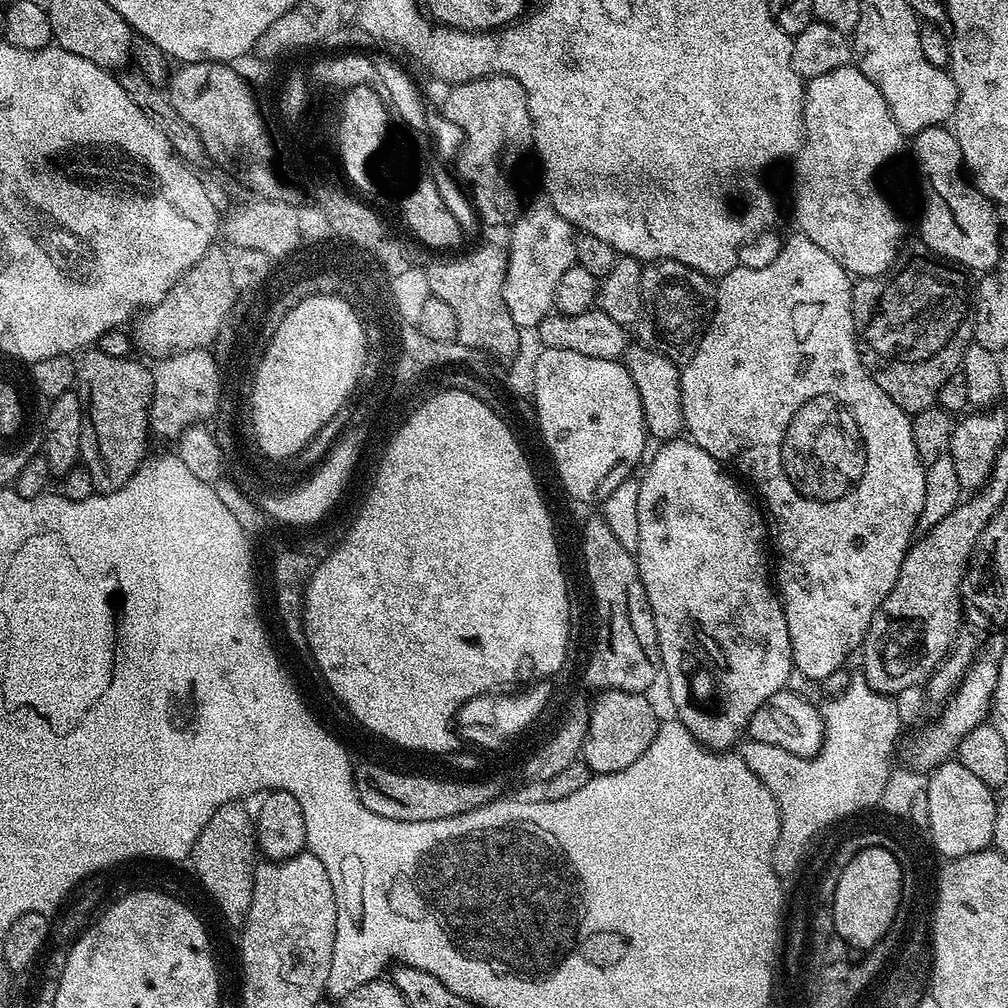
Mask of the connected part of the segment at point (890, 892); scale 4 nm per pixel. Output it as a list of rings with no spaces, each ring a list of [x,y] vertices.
[[[866,848],[854,854],[837,879],[832,898],[832,927],[849,949],[869,950],[888,932],[900,908],[900,866],[890,850]]]

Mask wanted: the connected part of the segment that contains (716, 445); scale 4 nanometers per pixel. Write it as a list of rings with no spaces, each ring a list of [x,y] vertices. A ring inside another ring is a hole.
[[[795,234],[780,248],[780,253],[769,264],[761,268],[731,268],[725,276],[719,277],[714,288],[714,307],[708,329],[700,339],[698,350],[680,368],[680,389],[682,390],[682,414],[684,415],[684,432],[706,454],[725,466],[737,468],[750,483],[756,487],[758,495],[764,499],[763,507],[768,507],[767,515],[776,519],[776,552],[780,555],[780,568],[788,579],[788,589],[782,592],[782,603],[786,614],[786,626],[790,634],[790,650],[792,651],[792,667],[808,680],[824,680],[832,676],[848,660],[848,655],[855,653],[863,645],[864,636],[868,632],[870,622],[878,610],[878,606],[890,594],[898,574],[902,570],[904,554],[913,543],[912,531],[917,531],[922,514],[922,506],[926,502],[926,471],[925,461],[918,454],[918,446],[914,446],[912,433],[912,416],[901,408],[870,378],[860,360],[860,347],[856,344],[856,327],[852,317],[852,286],[850,274],[818,242],[810,242],[802,234]],[[830,392],[834,394],[832,410],[838,412],[840,418],[828,418],[824,426],[816,426],[810,434],[796,434],[792,418],[800,414],[810,398]]]

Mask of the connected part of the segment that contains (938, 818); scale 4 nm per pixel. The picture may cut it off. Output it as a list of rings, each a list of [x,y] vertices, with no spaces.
[[[952,758],[933,769],[927,780],[926,801],[929,834],[935,851],[941,857],[955,858],[983,852],[992,844],[997,797],[993,789],[988,788],[986,782],[981,782],[975,774],[970,774],[959,759]]]

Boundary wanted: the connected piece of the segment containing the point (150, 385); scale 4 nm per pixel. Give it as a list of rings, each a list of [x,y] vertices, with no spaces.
[[[97,350],[85,351],[83,356],[84,361],[81,359],[78,364],[78,380],[82,388],[84,384],[88,396],[86,395],[82,464],[92,476],[97,493],[117,492],[126,486],[126,482],[130,482],[130,478],[149,455],[148,436],[150,437],[150,413],[154,394],[153,369],[139,364],[135,358],[111,357]]]

